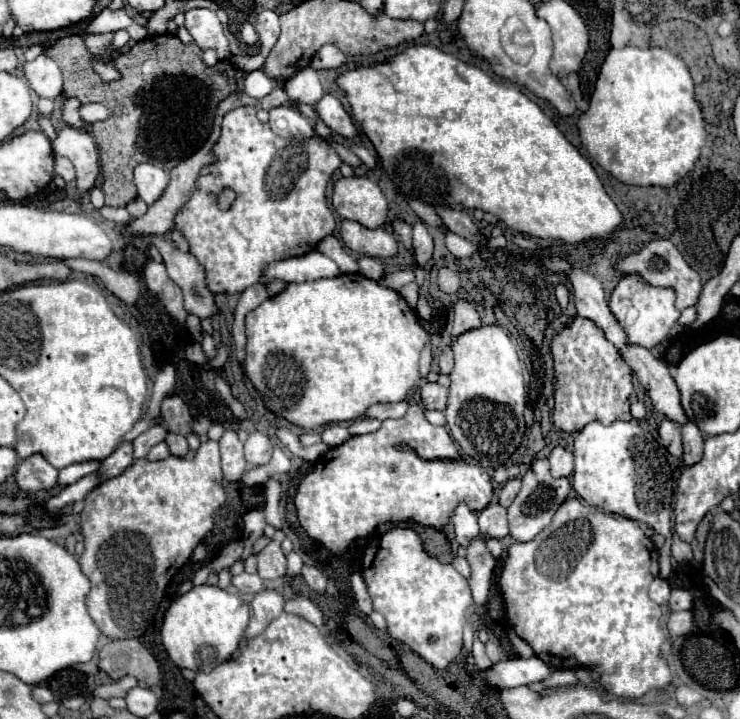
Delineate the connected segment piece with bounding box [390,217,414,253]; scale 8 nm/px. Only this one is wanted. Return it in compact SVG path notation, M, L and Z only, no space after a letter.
M394 217L394 219L390 221L390 225L392 225L392 231L398 235L400 243L402 243L408 251L414 253L414 247L412 247L412 225L406 223L404 219L398 219L398 217Z

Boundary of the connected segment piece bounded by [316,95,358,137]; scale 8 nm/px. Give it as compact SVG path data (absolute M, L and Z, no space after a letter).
M324 95L320 99L320 103L316 105L316 111L320 113L320 117L324 119L324 123L338 135L342 137L356 137L358 131L350 119L350 115L346 113L346 109L342 107L342 103L334 97L334 95Z

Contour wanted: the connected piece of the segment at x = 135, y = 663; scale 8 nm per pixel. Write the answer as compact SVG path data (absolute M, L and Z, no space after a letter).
M114 639L104 645L98 667L112 679L132 675L140 685L146 687L160 683L160 667L138 639Z

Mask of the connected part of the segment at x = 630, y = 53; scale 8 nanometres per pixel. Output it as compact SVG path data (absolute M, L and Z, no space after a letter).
M660 47L612 49L598 73L590 107L578 119L580 143L618 181L642 187L672 187L698 161L706 141L704 119L694 99L686 63Z

